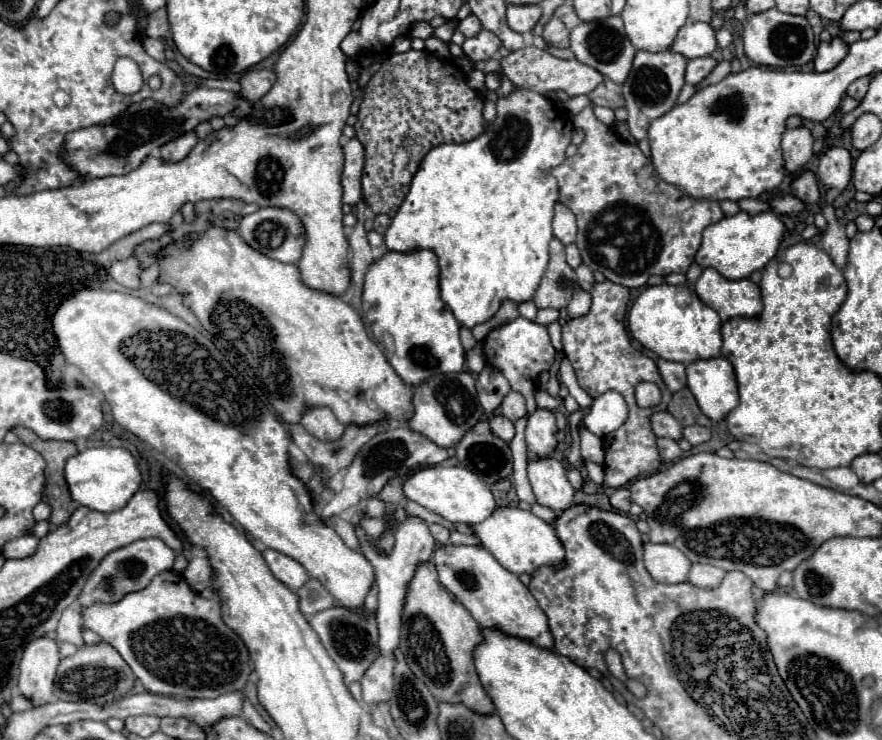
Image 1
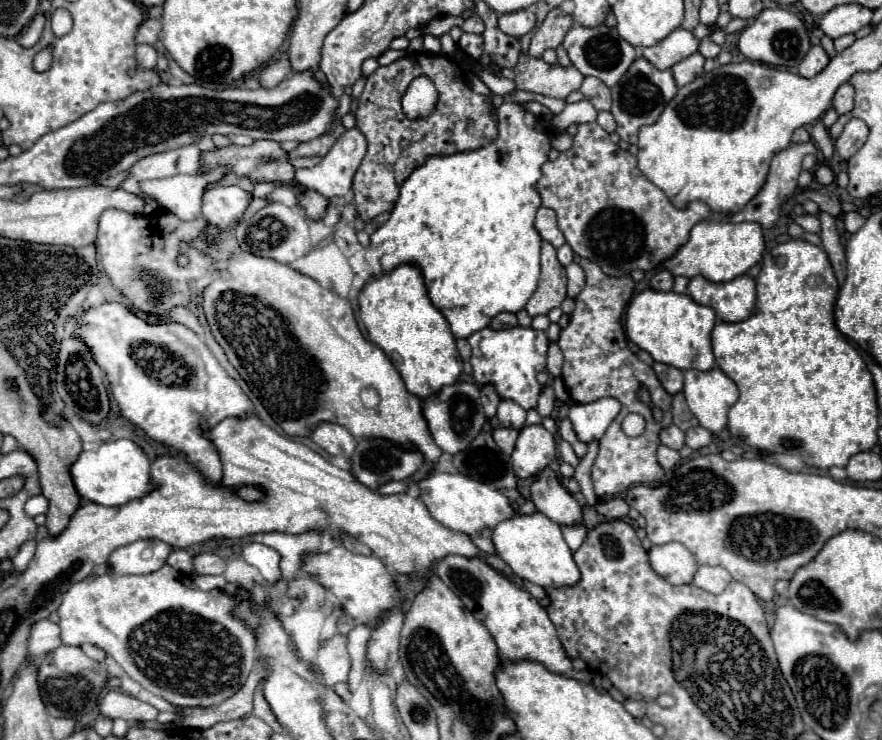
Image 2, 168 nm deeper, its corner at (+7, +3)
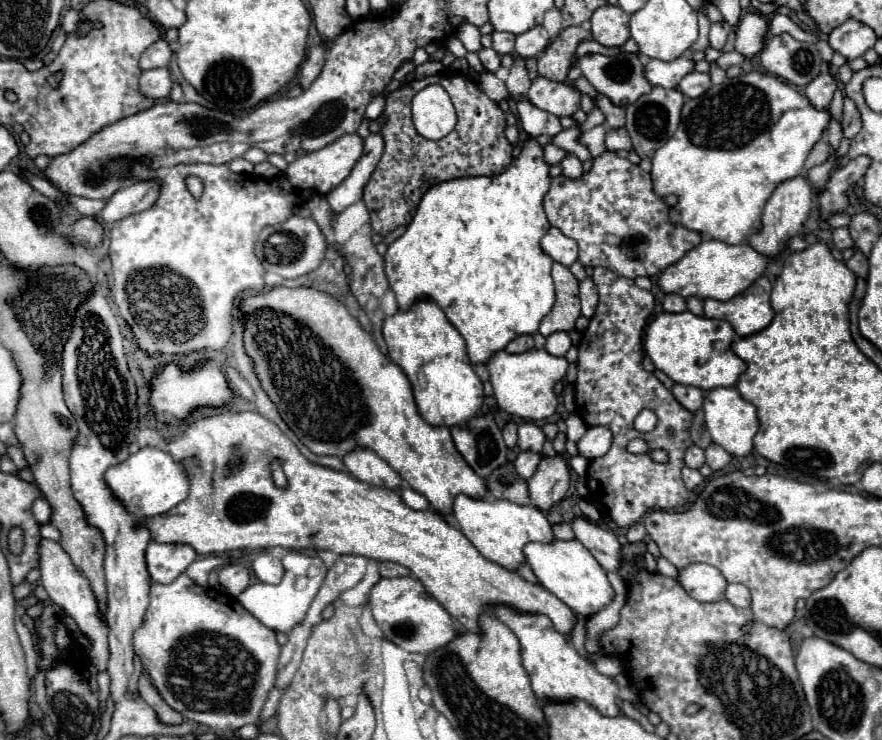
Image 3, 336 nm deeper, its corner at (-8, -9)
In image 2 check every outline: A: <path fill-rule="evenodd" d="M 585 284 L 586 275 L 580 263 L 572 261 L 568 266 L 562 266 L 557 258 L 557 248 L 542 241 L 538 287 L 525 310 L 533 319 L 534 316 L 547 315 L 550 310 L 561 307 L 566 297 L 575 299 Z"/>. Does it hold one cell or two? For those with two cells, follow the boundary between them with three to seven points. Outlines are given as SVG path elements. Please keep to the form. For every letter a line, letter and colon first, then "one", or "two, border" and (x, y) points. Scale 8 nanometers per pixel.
A: two, border (565, 267), (566, 282), (567, 296)

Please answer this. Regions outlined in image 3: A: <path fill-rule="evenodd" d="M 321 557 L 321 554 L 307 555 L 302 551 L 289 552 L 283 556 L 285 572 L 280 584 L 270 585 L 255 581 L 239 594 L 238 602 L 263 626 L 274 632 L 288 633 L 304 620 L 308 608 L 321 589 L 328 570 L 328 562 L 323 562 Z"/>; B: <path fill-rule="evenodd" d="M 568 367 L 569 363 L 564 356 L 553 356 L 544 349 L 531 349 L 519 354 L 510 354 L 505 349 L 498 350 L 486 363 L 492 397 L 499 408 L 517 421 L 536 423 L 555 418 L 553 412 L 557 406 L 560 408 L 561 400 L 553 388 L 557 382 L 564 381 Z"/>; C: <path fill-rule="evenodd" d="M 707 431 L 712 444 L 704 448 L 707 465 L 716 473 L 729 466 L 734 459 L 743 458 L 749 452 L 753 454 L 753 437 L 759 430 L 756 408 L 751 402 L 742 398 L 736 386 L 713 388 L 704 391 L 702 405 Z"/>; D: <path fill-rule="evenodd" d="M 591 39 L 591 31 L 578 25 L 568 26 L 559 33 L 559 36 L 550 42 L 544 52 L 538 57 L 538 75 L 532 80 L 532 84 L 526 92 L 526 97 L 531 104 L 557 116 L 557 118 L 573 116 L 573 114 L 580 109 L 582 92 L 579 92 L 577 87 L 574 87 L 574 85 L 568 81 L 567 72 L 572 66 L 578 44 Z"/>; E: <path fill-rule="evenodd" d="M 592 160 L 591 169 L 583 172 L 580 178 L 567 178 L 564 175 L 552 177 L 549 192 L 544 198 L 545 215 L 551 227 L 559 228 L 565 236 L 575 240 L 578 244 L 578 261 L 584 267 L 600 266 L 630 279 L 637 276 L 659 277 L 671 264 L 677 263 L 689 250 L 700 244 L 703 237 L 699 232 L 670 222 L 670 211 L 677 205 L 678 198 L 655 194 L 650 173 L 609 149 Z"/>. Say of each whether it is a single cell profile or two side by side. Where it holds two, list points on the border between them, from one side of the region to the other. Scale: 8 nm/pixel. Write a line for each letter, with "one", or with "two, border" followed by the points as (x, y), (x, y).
A: one
B: one
C: two, border (712, 443), (718, 443), (722, 446), (733, 459)
D: two, border (537, 75), (542, 75), (555, 81), (567, 81)
E: one

